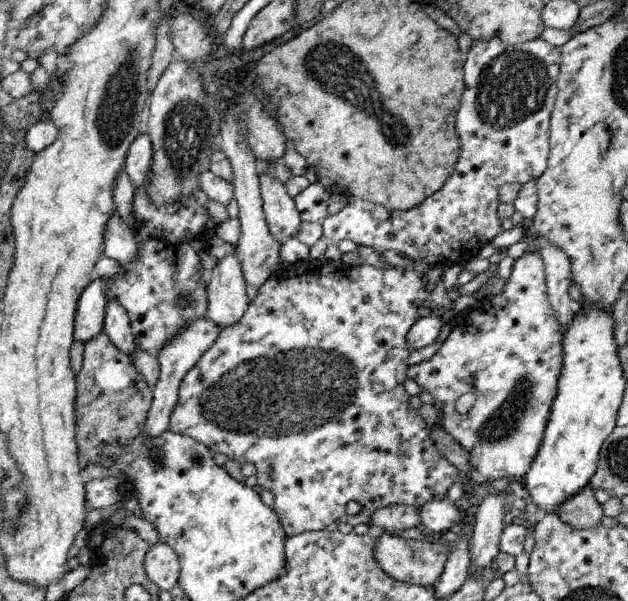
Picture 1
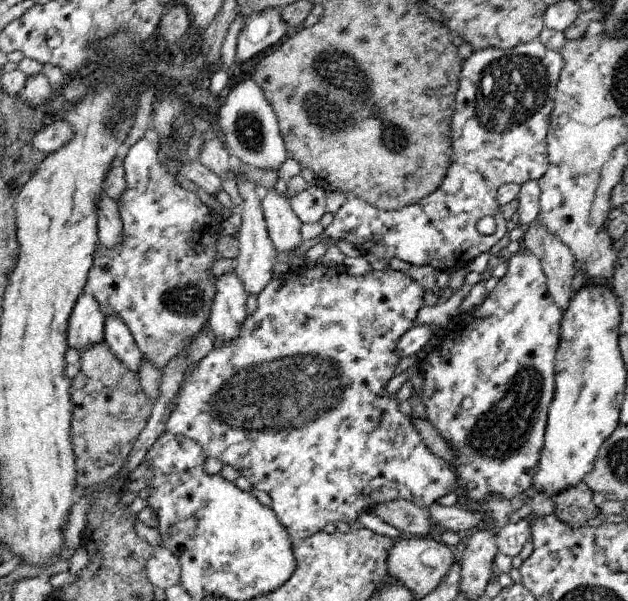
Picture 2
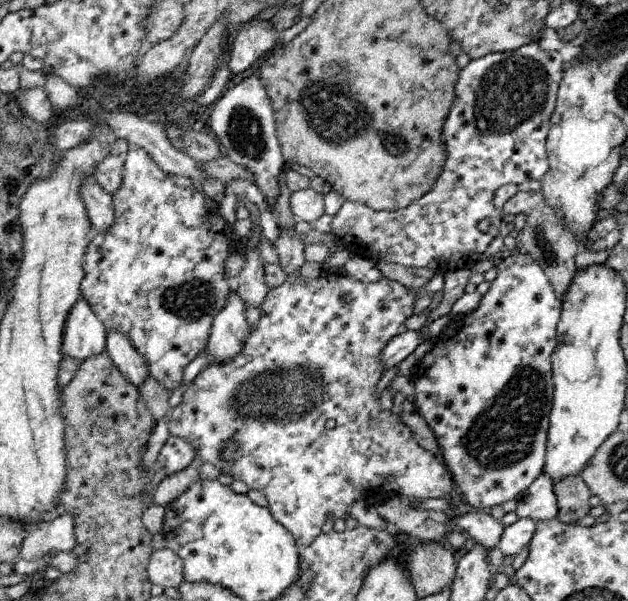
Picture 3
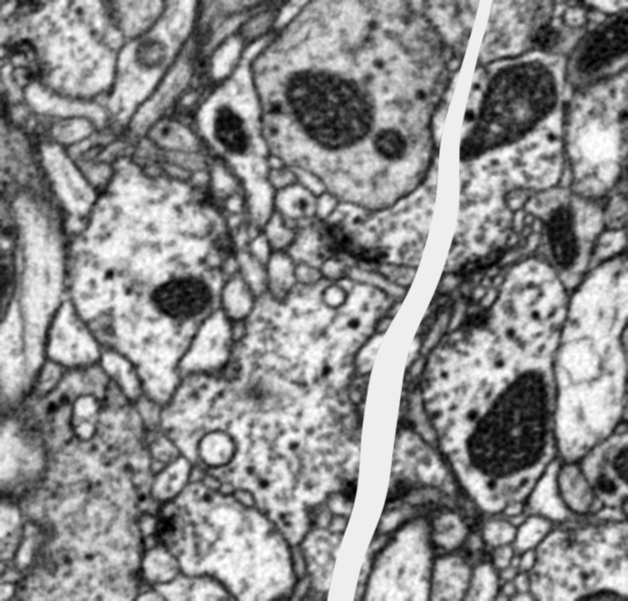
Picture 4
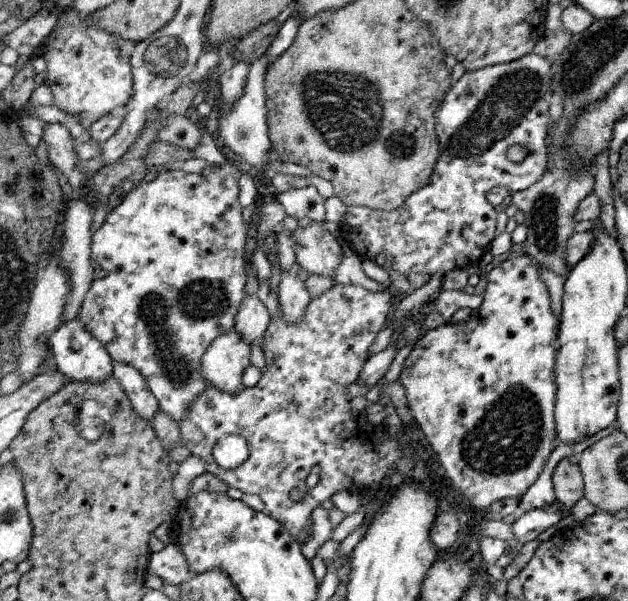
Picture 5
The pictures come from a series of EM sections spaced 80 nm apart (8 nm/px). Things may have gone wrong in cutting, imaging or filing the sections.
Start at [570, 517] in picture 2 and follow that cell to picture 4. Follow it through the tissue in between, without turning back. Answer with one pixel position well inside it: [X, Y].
[576, 492]

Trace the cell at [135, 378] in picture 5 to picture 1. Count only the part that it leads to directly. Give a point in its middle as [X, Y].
[117, 326]

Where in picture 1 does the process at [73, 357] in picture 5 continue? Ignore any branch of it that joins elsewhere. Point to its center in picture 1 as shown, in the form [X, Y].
[89, 323]

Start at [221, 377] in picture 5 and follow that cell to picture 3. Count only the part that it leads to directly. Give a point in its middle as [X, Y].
[230, 331]

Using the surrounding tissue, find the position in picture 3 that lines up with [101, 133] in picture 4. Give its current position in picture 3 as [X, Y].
[117, 136]

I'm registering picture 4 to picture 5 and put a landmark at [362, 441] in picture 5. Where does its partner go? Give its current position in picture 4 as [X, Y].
[346, 438]

